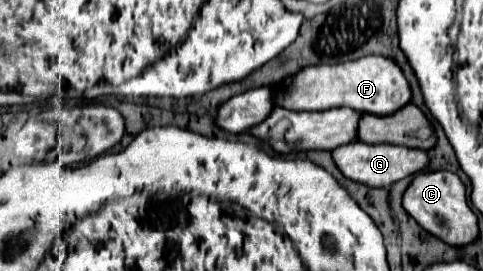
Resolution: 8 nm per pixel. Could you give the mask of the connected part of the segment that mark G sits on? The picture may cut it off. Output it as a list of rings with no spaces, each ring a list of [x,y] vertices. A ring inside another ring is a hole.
[[[349,142],[349,144],[337,146],[335,150],[331,150],[331,156],[335,166],[341,170],[345,178],[367,186],[377,186],[377,188],[387,188],[393,182],[423,170],[429,162],[423,150],[411,150],[411,148],[393,146],[393,144],[363,144],[363,142]]]

